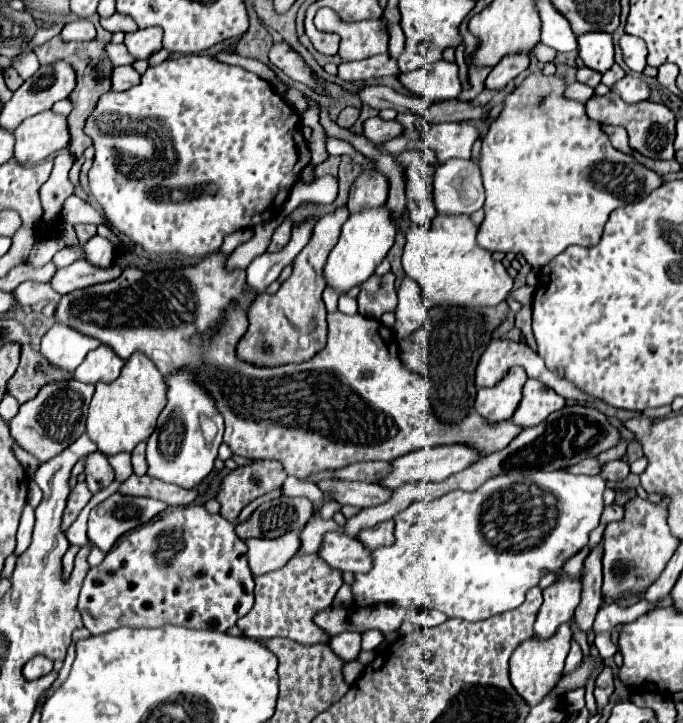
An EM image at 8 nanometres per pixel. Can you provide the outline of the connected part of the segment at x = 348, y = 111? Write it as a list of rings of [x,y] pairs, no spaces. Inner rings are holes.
[[[347,106],[347,108],[339,114],[337,124],[343,126],[343,128],[351,128],[351,126],[355,124],[355,120],[359,118],[359,112],[361,112],[361,110],[357,110],[357,108],[353,108],[353,106]]]

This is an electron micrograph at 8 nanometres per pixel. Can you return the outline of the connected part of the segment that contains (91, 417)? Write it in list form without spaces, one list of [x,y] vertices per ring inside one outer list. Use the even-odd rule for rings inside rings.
[[[135,352],[123,366],[121,376],[111,384],[97,384],[87,414],[87,434],[97,444],[99,452],[113,456],[119,452],[131,452],[139,442],[145,442],[155,430],[155,420],[165,404],[165,378],[157,368]]]

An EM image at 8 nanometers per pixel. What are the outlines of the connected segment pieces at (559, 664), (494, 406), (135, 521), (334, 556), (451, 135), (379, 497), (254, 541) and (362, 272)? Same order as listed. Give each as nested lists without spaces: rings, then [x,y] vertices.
[[[563,624],[557,630],[557,634],[551,636],[549,640],[531,638],[531,640],[523,642],[513,652],[513,656],[509,660],[509,664],[511,664],[511,684],[517,690],[517,694],[529,706],[539,704],[539,700],[543,700],[543,696],[547,696],[547,692],[551,692],[551,688],[561,680],[563,664],[565,664],[565,658],[569,654],[569,642],[571,642],[571,628],[569,628],[569,624]]]
[[[513,368],[509,376],[505,376],[493,388],[481,388],[475,398],[475,410],[491,422],[509,420],[523,398],[523,386],[527,382],[527,374],[523,368]]]
[[[115,492],[91,510],[87,536],[99,550],[109,552],[121,534],[143,526],[165,508],[165,502],[153,498],[135,498]]]
[[[327,534],[319,556],[331,568],[337,568],[341,572],[359,574],[371,570],[371,552],[367,552],[367,548],[363,548],[359,540],[351,540],[349,536]]]
[[[443,122],[431,124],[425,142],[437,156],[437,166],[451,158],[471,158],[471,146],[479,132],[467,122]]]
[[[321,480],[317,484],[323,492],[331,492],[331,496],[339,504],[351,504],[359,508],[379,506],[387,502],[393,494],[391,488],[381,484],[365,484],[365,482],[347,482],[347,480]]]
[[[289,532],[287,536],[269,540],[269,538],[249,538],[247,544],[247,562],[253,576],[261,576],[273,570],[279,570],[295,556],[299,550],[299,534]]]
[[[385,206],[351,214],[349,220],[343,224],[339,242],[331,250],[329,260],[323,268],[327,286],[337,294],[347,294],[351,288],[363,284],[375,274],[375,268],[383,262],[393,242],[395,242],[395,222]]]

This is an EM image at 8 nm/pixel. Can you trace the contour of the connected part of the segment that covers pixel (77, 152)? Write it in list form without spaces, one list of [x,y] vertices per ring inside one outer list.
[[[59,36],[45,42],[43,46],[35,48],[35,56],[39,58],[41,64],[53,64],[53,62],[59,62],[59,60],[65,60],[77,74],[77,86],[75,90],[69,94],[69,100],[73,104],[73,110],[71,114],[67,116],[67,124],[69,124],[69,134],[71,134],[71,140],[69,140],[69,146],[67,146],[67,152],[73,156],[73,158],[81,158],[83,156],[83,150],[87,146],[91,146],[91,138],[85,136],[83,132],[83,124],[85,124],[85,118],[91,114],[91,108],[95,108],[95,100],[103,94],[103,92],[109,92],[109,78],[111,78],[111,62],[107,60],[107,54],[103,52],[103,42],[99,40],[91,40],[91,42],[63,42]]]

